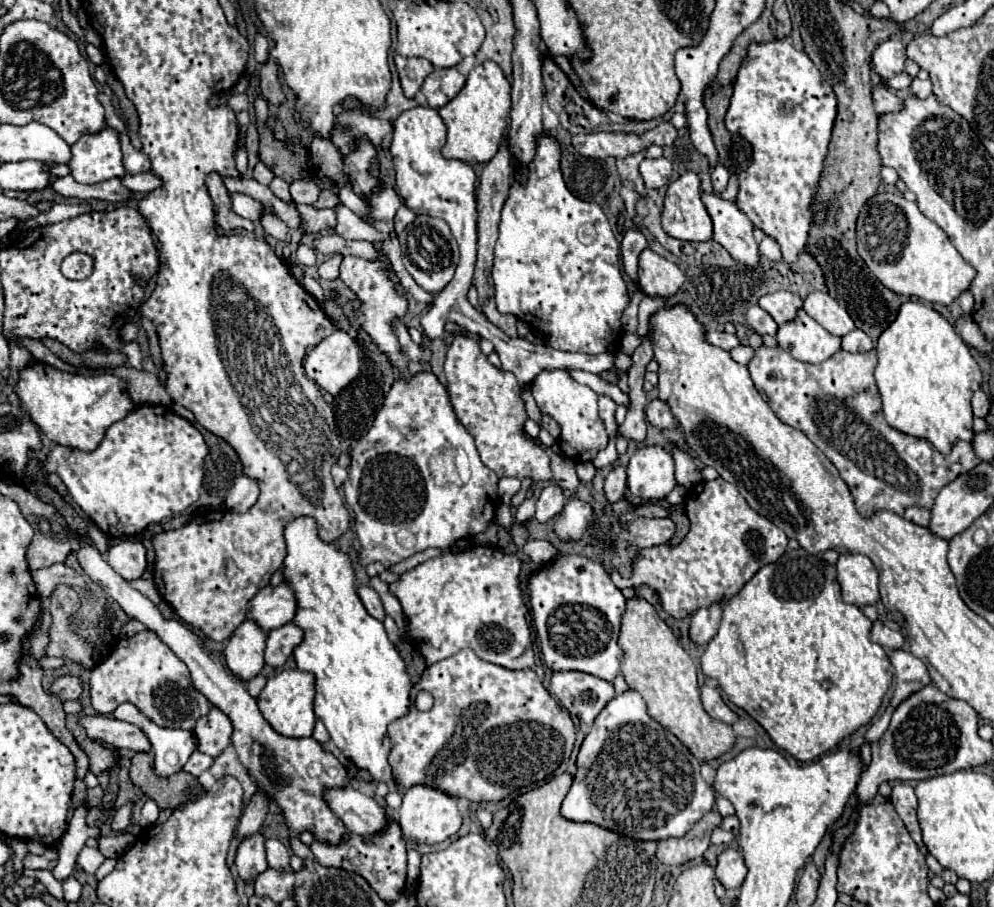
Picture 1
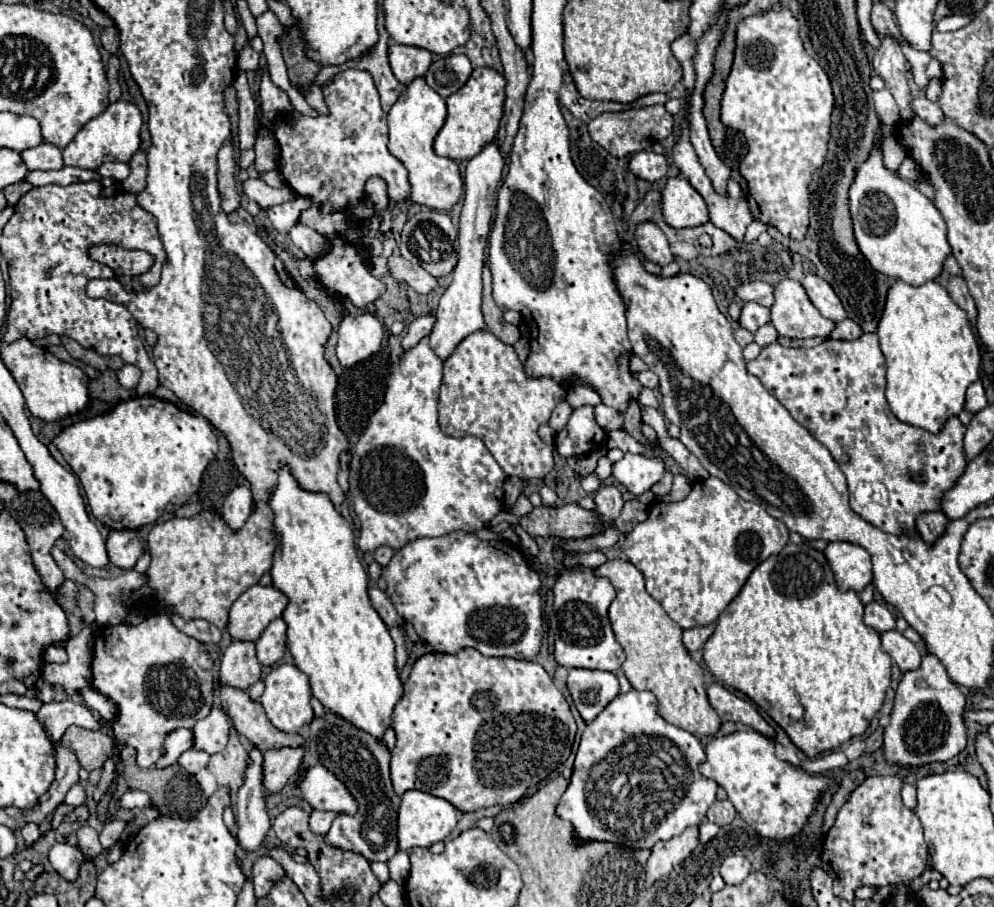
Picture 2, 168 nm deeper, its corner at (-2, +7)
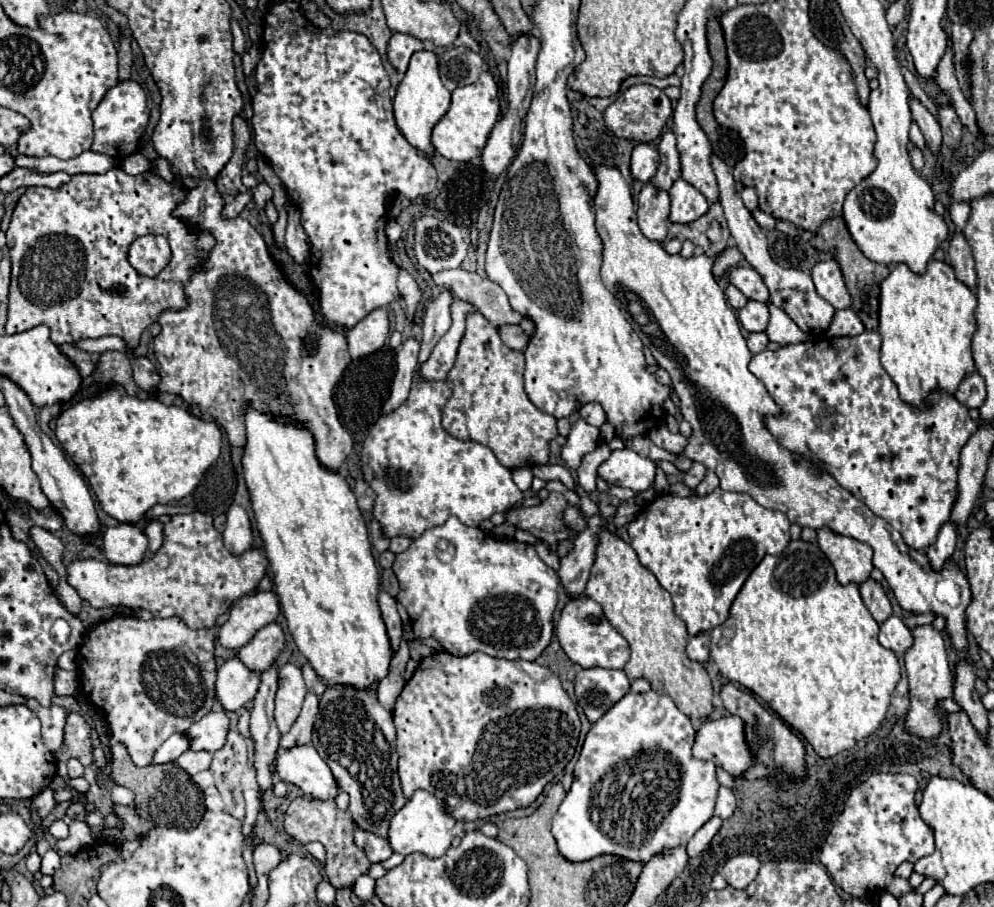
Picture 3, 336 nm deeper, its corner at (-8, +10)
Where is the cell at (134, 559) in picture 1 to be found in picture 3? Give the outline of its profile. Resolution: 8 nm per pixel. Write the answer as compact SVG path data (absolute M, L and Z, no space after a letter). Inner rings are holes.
M135 524L111 526L103 532L103 550L111 564L139 564L147 552L147 536Z

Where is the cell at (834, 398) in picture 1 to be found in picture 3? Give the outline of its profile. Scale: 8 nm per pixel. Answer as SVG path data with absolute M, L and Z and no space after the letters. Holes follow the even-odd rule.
M867 330L853 338L807 340L755 354L749 370L763 380L769 394L783 410L781 416L765 420L777 440L785 448L803 452L815 462L821 460L825 470L833 474L845 490L861 500L875 516L901 532L907 546L923 550L937 538L941 524L951 516L959 494L959 452L977 430L977 422L971 420L969 410L953 396L937 396L937 408L933 408L933 412L913 412L913 408L899 398L895 382L881 366L881 344L881 334Z

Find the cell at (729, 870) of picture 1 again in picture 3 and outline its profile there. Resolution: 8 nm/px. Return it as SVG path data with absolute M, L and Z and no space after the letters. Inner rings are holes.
M739 854L727 860L727 864L723 866L723 876L725 880L733 886L733 888L747 888L749 882L755 880L757 872L759 872L761 862L751 856L751 854Z

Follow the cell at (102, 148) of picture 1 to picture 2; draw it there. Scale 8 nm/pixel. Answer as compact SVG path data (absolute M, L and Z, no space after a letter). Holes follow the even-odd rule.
M119 99L115 103L109 103L109 107L95 119L91 119L77 135L75 139L63 149L63 161L71 167L81 169L97 169L105 161L121 161L129 163L131 155L139 149L139 129L143 125L141 111L131 101Z

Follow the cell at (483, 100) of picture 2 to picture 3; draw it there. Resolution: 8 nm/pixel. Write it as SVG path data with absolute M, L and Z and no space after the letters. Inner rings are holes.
M485 70L485 72L481 72L481 76L475 84L457 88L453 92L451 108L433 128L431 142L441 156L445 156L449 160L457 160L457 162L467 162L481 154L497 118L499 118L499 88L497 88L493 76Z

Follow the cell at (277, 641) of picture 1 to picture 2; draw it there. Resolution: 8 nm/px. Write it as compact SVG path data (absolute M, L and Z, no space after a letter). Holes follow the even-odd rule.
M273 619L265 627L261 637L255 641L257 659L261 667L271 667L277 661L281 661L283 651L285 651L285 641L287 641L285 633L287 633L287 625L283 623L283 619Z

